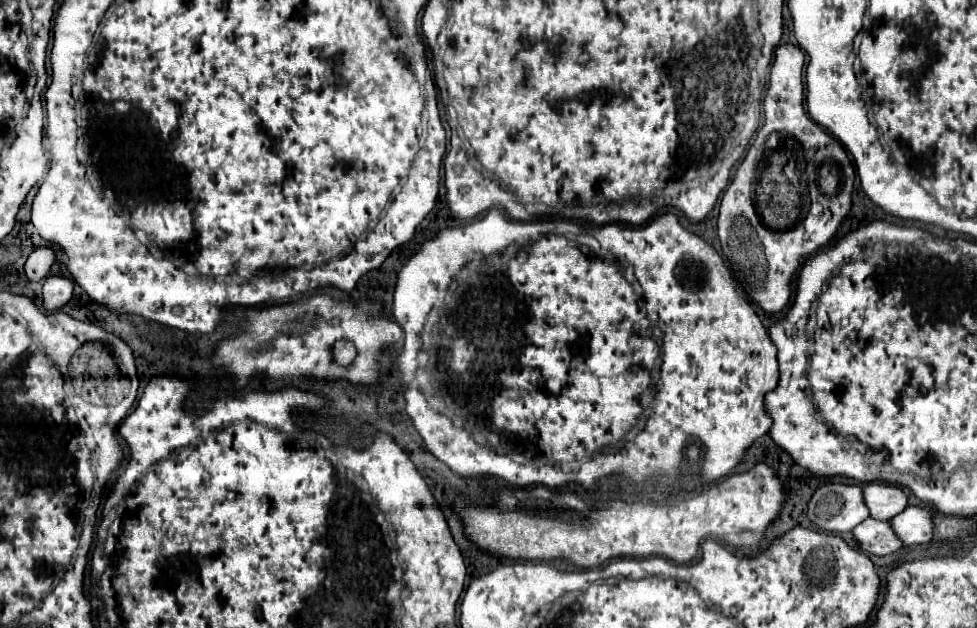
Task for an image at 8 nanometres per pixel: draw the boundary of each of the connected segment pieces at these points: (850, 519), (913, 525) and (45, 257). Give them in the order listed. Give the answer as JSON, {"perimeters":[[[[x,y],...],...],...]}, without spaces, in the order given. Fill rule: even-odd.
{"perimeters":[[[[824,484],[808,502],[808,518],[824,532],[850,532],[868,518],[868,506],[858,484]]],[[[926,504],[922,506],[908,506],[904,512],[894,516],[892,528],[898,538],[906,544],[924,544],[932,540],[934,534],[934,512]]],[[[38,246],[26,260],[24,272],[30,280],[42,280],[48,272],[50,266],[54,264],[54,248],[50,246]]]]}

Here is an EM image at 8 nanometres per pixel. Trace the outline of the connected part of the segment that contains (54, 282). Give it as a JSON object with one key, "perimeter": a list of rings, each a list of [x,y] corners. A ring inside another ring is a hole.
{"perimeter":[[[48,276],[44,280],[44,288],[42,288],[42,300],[44,300],[44,308],[48,312],[56,312],[60,310],[74,292],[74,280],[66,278],[66,276]]]}

